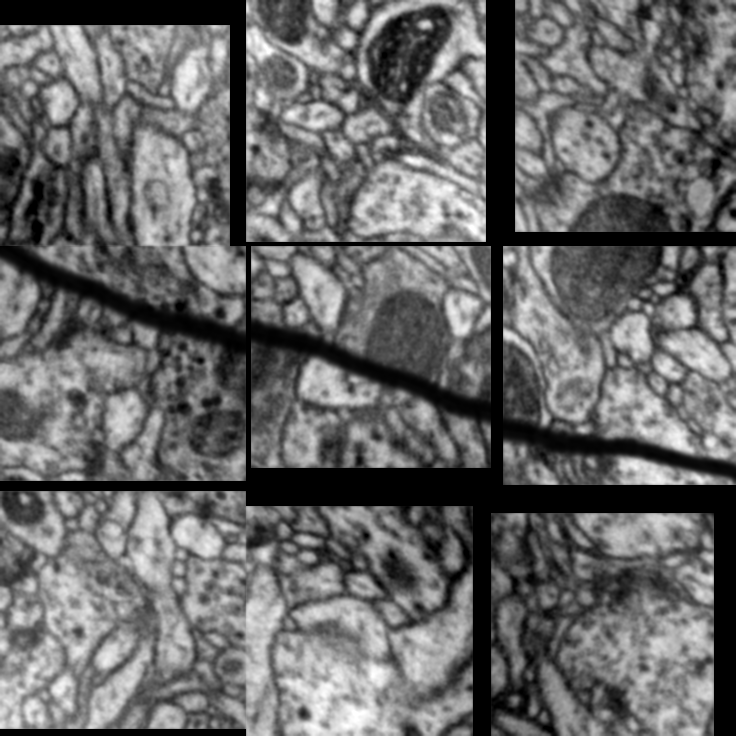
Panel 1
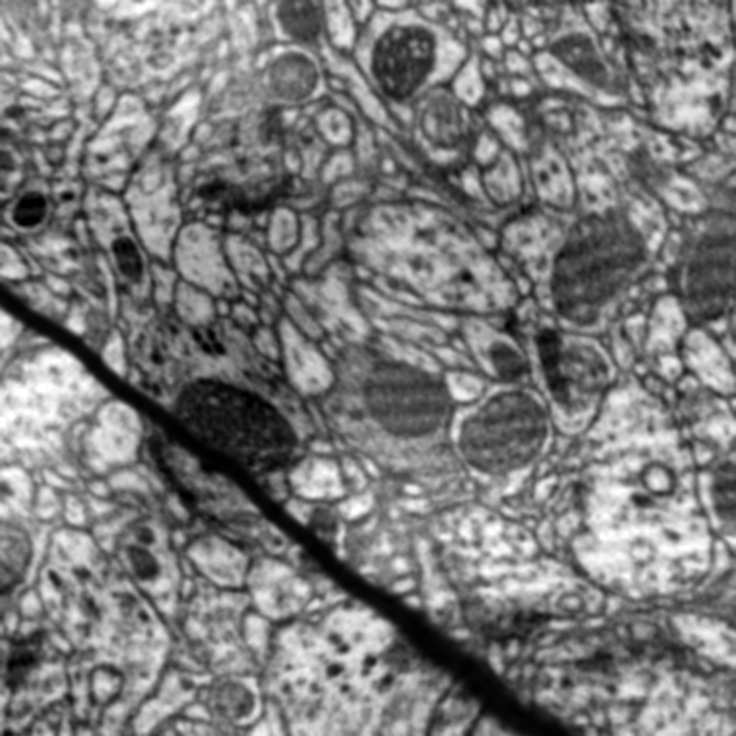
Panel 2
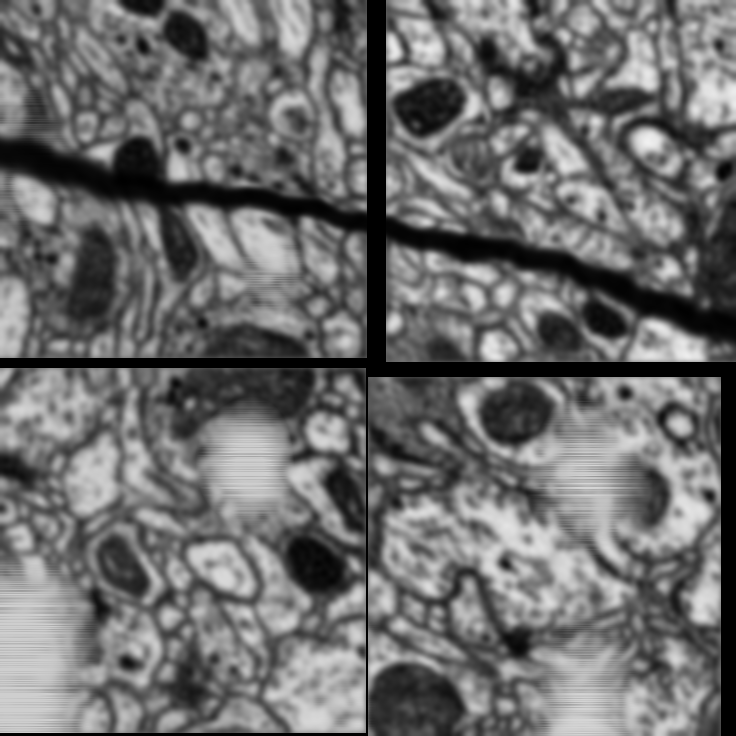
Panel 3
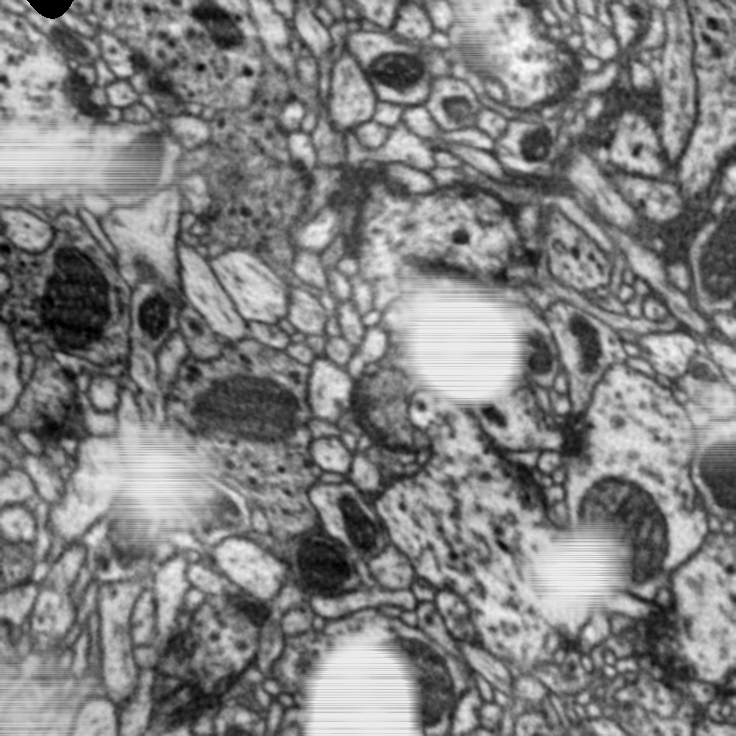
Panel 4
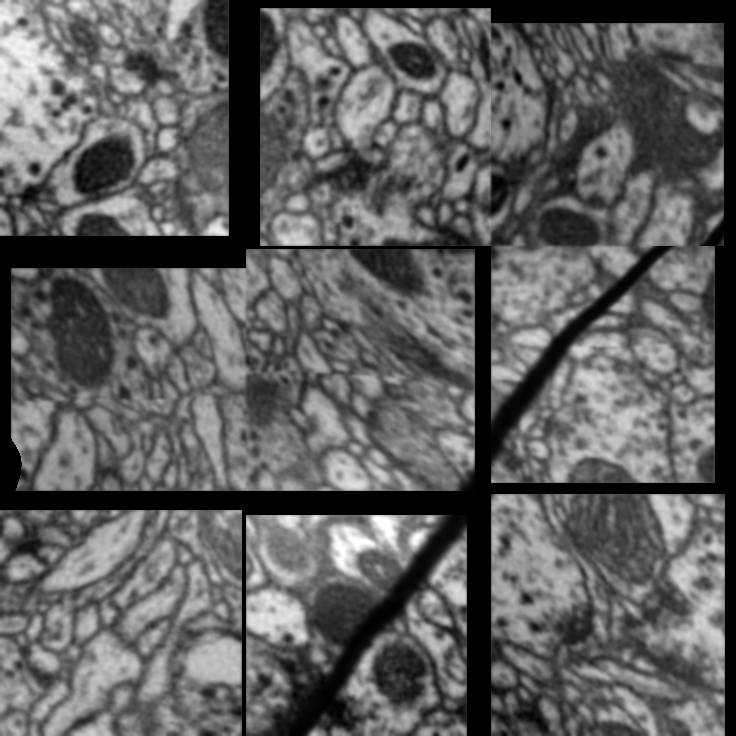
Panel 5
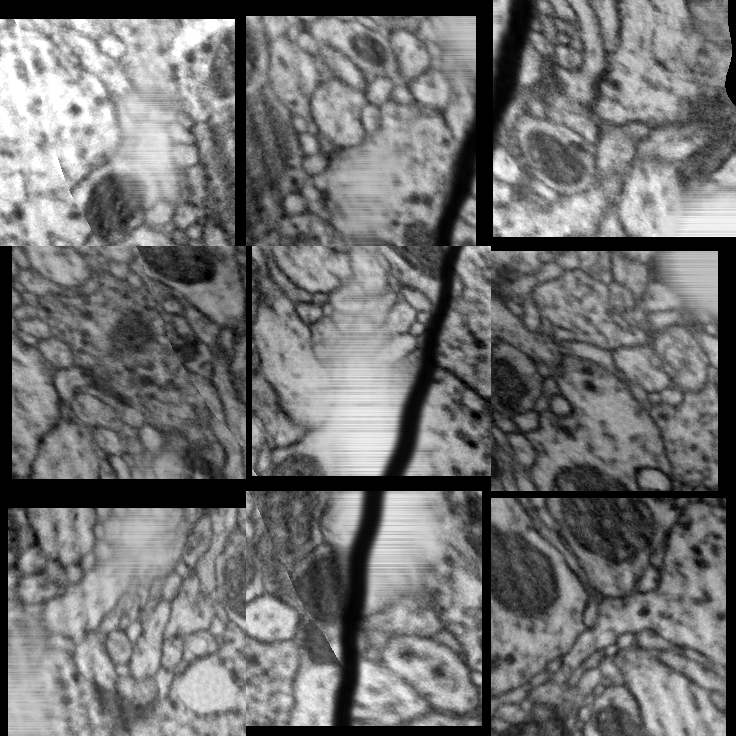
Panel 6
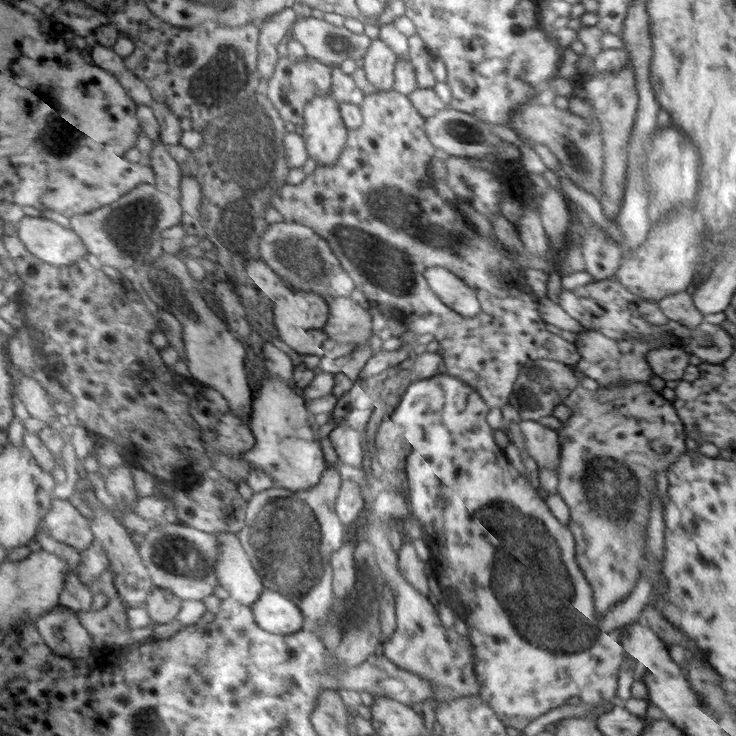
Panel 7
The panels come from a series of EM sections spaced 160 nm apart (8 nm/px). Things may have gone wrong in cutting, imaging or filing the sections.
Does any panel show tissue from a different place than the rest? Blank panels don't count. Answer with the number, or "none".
none

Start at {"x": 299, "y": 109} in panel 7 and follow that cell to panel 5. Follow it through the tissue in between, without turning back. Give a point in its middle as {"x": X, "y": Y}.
{"x": 328, "y": 74}

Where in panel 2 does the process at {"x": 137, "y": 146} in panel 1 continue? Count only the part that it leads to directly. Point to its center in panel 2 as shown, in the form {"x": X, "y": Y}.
{"x": 152, "y": 193}

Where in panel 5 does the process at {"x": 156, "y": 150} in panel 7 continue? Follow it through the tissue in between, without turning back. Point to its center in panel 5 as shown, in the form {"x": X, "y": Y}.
{"x": 134, "y": 107}

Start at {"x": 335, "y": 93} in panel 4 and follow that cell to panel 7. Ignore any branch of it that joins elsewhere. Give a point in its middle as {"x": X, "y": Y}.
{"x": 325, "y": 132}

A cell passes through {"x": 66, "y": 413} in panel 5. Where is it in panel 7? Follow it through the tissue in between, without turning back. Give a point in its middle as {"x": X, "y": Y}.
{"x": 12, "y": 497}

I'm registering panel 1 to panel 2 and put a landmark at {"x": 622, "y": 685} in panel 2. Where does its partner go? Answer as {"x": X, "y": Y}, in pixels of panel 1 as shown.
{"x": 634, "y": 639}

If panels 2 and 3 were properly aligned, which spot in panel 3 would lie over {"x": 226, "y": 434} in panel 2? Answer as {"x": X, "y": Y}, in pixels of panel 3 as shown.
{"x": 246, "y": 378}

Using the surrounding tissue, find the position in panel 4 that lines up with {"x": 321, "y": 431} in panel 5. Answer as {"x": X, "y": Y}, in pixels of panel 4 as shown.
{"x": 321, "y": 430}

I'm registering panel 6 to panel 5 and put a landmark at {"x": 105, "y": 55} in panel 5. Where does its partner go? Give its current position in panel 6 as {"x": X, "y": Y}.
{"x": 103, "y": 62}

